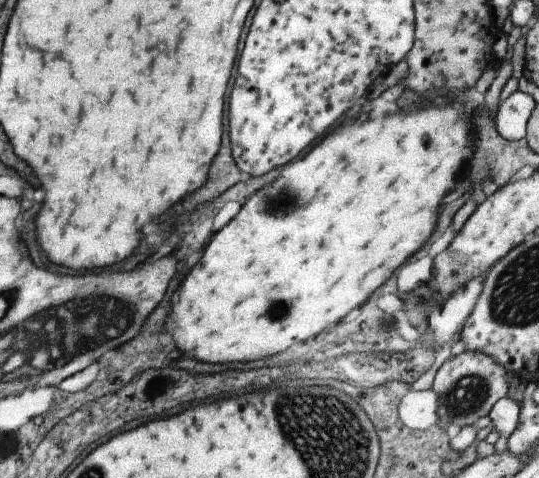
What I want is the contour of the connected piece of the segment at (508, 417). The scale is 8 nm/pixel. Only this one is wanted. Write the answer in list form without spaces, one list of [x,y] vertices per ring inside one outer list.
[[[501,397],[489,409],[488,417],[497,430],[497,441],[493,444],[495,453],[503,452],[508,436],[513,432],[518,420],[519,406],[508,397]]]

